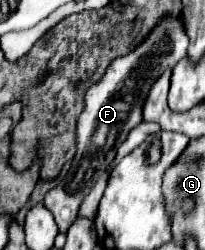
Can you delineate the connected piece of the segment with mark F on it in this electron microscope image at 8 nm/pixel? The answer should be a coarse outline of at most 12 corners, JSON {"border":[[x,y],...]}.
{"border":[[182,16],[88,88],[76,154],[44,206],[60,232],[188,50]]}

